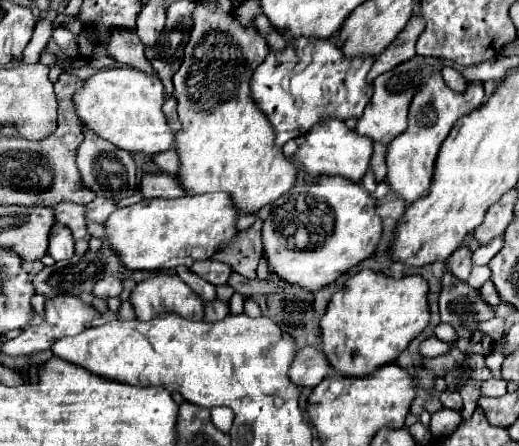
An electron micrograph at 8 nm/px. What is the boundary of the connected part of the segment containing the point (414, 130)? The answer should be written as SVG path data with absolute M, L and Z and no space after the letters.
M440 73L432 75L412 99L410 115L408 115L408 129L396 139L392 139L392 143L388 145L386 181L392 187L392 191L396 191L406 203L418 201L430 189L432 175L434 175L434 163L436 163L434 159L438 157L438 149L448 137L450 129L460 117L464 117L466 113L470 113L482 103L484 103L482 83L474 81L466 87L464 93L456 93L442 81Z

